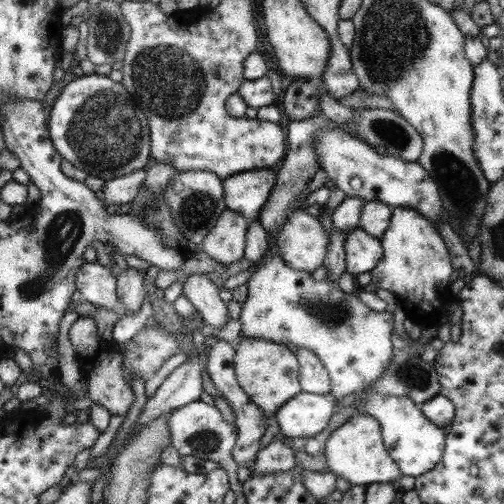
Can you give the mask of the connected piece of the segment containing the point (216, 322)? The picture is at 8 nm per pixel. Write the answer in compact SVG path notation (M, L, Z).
M191 274L182 284L182 294L198 311L201 320L219 330L229 319L225 316L225 303L217 295L217 287L205 274Z

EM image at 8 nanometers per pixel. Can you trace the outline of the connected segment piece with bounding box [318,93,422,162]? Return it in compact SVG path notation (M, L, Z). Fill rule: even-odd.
M328 93L321 94L318 100L321 108L321 116L329 119L339 125L351 128L354 137L361 139L364 143L370 144L372 147L384 146L386 154L393 158L401 158L405 162L416 162L416 158L420 155L422 149L422 139L419 134L405 121L399 117L396 112L389 109L367 109L359 111L351 109L348 106L341 105Z

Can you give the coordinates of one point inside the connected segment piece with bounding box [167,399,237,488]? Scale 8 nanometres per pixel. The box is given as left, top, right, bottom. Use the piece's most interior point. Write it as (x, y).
(197, 429)

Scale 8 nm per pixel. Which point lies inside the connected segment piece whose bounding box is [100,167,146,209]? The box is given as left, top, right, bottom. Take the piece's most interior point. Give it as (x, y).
(120, 190)

